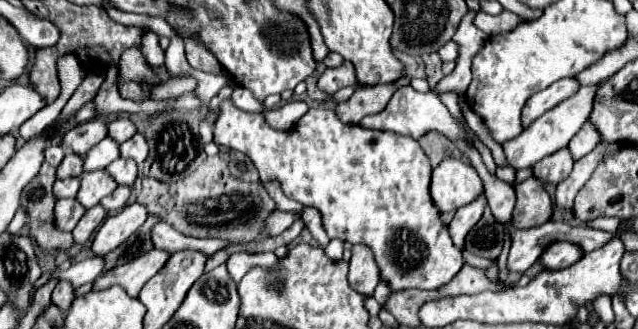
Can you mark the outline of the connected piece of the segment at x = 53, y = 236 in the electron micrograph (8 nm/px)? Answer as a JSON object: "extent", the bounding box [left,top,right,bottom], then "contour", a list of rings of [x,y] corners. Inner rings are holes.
{"extent":[21,162,73,252],"contour":[[[43,162],[37,176],[21,192],[21,208],[27,212],[29,232],[37,246],[43,252],[65,252],[73,246],[73,236],[53,228],[53,182],[55,168]]]}

